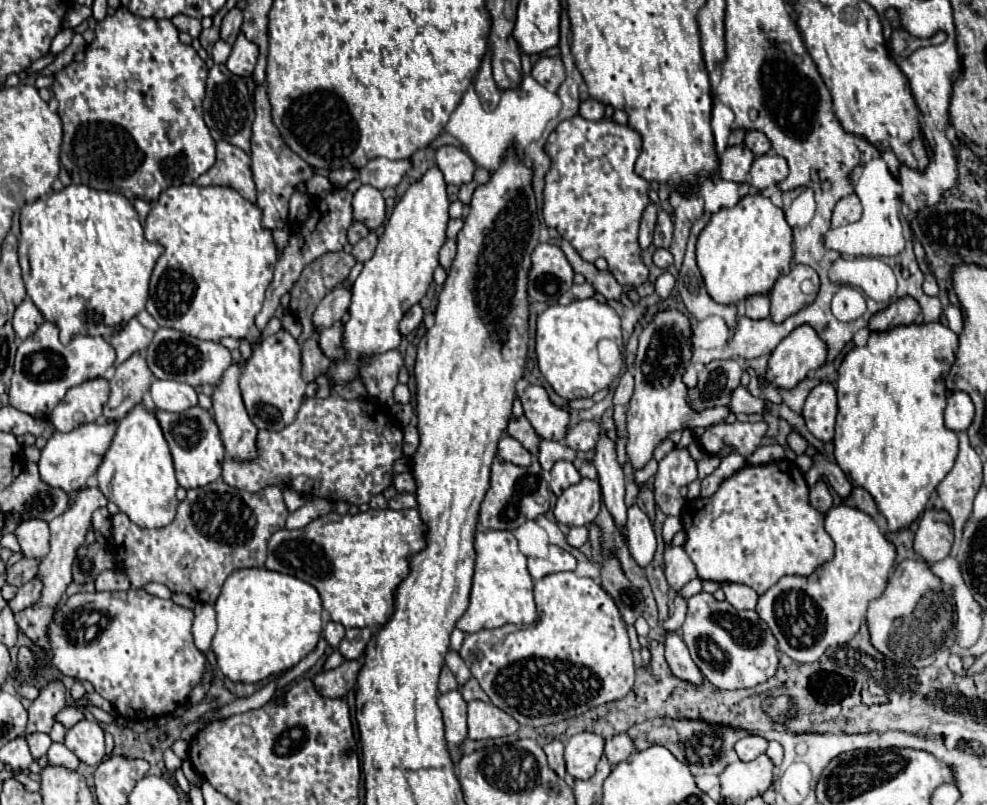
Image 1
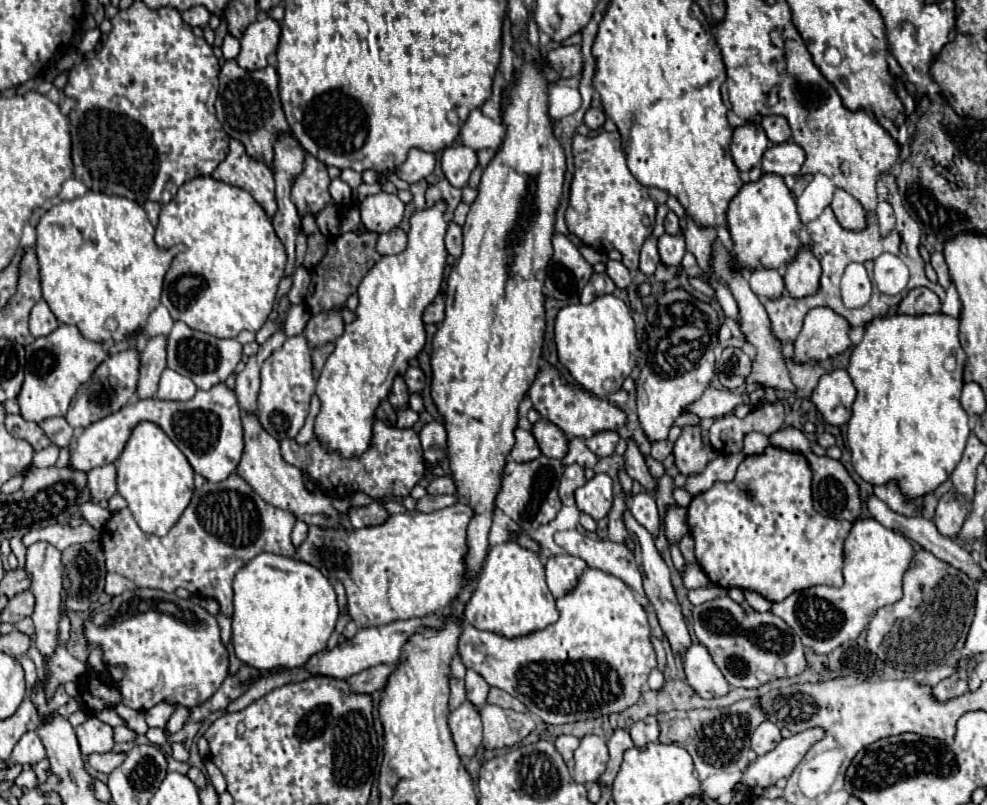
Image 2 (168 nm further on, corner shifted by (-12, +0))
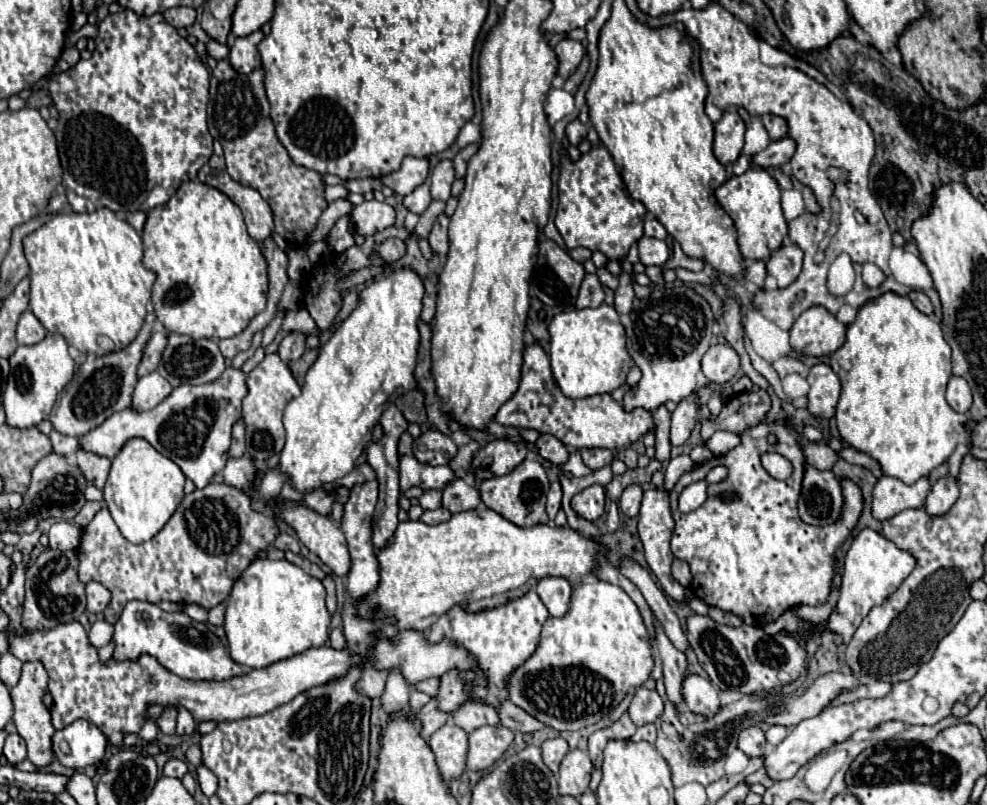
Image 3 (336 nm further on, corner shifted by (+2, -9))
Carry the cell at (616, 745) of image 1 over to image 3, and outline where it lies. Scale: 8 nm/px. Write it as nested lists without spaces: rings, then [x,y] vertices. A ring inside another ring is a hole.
[[[652,723],[642,725],[642,727],[632,735],[632,741],[634,741],[634,743],[638,743],[638,741],[648,741],[648,743],[654,745],[654,741],[656,741],[656,727],[654,727]]]

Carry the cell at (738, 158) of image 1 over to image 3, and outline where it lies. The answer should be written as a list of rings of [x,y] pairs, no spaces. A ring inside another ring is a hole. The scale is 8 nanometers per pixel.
[[[726,111],[714,125],[714,155],[722,165],[736,163],[744,149],[746,125],[736,111]]]

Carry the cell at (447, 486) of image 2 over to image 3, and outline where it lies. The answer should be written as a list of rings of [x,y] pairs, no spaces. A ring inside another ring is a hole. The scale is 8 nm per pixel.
[[[462,479],[448,483],[448,487],[444,487],[444,491],[442,491],[442,507],[450,509],[452,513],[474,509],[478,503],[480,503],[478,491],[470,485],[466,485]]]

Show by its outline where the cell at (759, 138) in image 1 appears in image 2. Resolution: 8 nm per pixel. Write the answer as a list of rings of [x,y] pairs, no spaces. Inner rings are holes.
[[[764,116],[762,128],[764,128],[768,140],[774,142],[774,144],[782,144],[782,142],[792,138],[790,124],[788,124],[788,120],[784,116]]]

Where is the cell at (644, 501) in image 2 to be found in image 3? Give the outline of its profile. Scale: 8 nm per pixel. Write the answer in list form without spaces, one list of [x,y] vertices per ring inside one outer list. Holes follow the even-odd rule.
[[[630,485],[628,489],[624,489],[624,493],[620,497],[620,511],[628,517],[634,517],[634,515],[638,515],[640,501],[642,501],[642,489],[638,485]]]

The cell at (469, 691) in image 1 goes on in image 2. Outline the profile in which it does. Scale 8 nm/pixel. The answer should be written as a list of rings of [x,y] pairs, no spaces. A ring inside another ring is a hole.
[[[494,688],[494,690],[490,692],[488,704],[496,704],[496,706],[500,706],[500,708],[512,708],[512,710],[516,710],[516,712],[526,712],[526,706],[524,706],[522,702],[518,702],[514,696],[510,696],[508,692],[498,690],[498,688]]]

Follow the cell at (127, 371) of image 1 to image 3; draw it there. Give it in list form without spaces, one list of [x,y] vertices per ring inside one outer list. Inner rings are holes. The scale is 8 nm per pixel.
[[[152,333],[152,337],[148,339],[148,343],[144,347],[142,361],[138,365],[138,379],[152,373],[152,371],[156,371],[164,347],[166,347],[166,335],[164,333]]]

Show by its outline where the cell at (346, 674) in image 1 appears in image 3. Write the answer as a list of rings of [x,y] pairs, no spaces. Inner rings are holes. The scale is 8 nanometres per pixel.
[[[366,667],[356,683],[356,691],[360,691],[362,695],[368,695],[370,699],[380,697],[384,693],[384,683],[386,683],[388,673],[386,671],[378,671],[374,667]]]

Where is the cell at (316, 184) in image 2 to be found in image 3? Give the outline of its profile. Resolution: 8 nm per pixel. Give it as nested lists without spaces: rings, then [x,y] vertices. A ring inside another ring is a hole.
[[[226,59],[218,61],[210,77],[208,129],[210,135],[224,147],[230,177],[256,189],[264,201],[268,201],[274,213],[274,233],[282,235],[290,247],[304,247],[306,235],[314,229],[324,207],[328,205],[324,199],[324,183],[320,173],[294,165],[288,151],[278,141],[264,93],[262,67],[254,69],[250,75],[240,75]]]

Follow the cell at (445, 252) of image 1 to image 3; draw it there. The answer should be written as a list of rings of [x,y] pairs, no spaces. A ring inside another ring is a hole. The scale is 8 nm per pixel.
[[[442,213],[438,219],[436,219],[436,223],[434,223],[434,227],[432,227],[432,231],[430,231],[430,235],[428,235],[428,241],[430,241],[430,247],[434,249],[434,253],[438,253],[438,257],[446,257],[446,253],[448,253],[448,223],[450,223],[450,219]]]

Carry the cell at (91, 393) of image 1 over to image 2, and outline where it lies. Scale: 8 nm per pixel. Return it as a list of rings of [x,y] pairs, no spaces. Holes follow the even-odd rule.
[[[128,348],[124,352],[118,354],[110,354],[92,374],[92,378],[88,382],[84,382],[72,404],[70,410],[66,414],[66,420],[72,428],[86,428],[102,418],[106,418],[108,414],[116,412],[122,408],[122,404],[132,400],[132,392],[136,396],[136,384],[138,384],[138,374],[140,374],[140,354],[136,348]]]

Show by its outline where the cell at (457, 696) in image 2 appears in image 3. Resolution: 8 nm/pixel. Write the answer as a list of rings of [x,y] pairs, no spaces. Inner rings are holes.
[[[432,697],[432,699],[416,713],[416,717],[422,719],[422,723],[424,723],[424,729],[422,729],[422,737],[424,737],[424,739],[428,739],[434,731],[438,731],[438,729],[450,719],[448,713],[440,711],[440,709],[436,707],[436,697]]]

